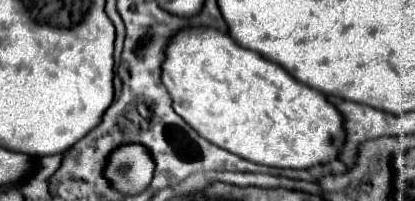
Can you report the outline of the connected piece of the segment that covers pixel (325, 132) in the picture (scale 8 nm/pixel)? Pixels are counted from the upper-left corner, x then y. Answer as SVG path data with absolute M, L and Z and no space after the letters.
M186 27L170 37L168 47L164 49L162 83L172 97L174 111L200 137L248 161L270 167L306 169L338 157L344 131L336 107L328 103L320 91L292 79L292 75L288 75L288 71L284 71L278 63L240 47L228 33L214 27Z

